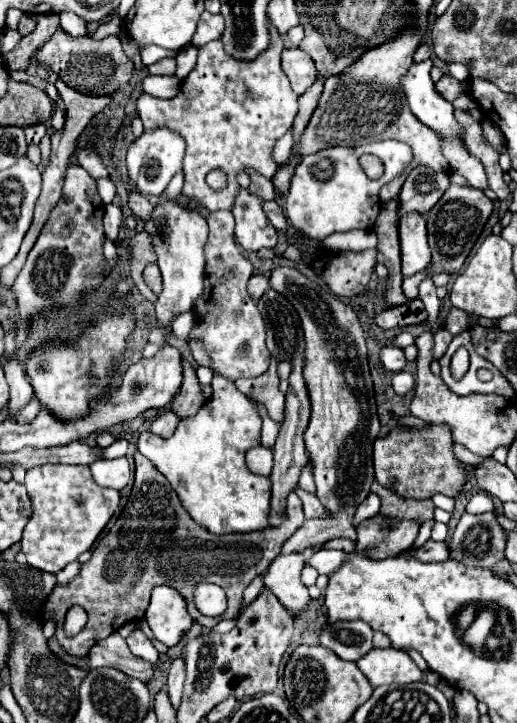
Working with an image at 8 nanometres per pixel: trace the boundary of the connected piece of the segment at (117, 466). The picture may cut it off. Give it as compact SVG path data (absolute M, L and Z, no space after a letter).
M126 457L118 459L98 459L90 465L90 471L94 475L94 481L100 487L110 487L110 489L124 489L128 481L132 479L132 469Z

